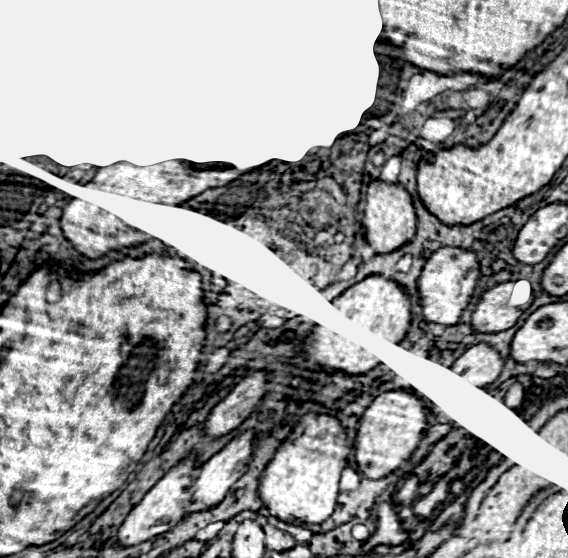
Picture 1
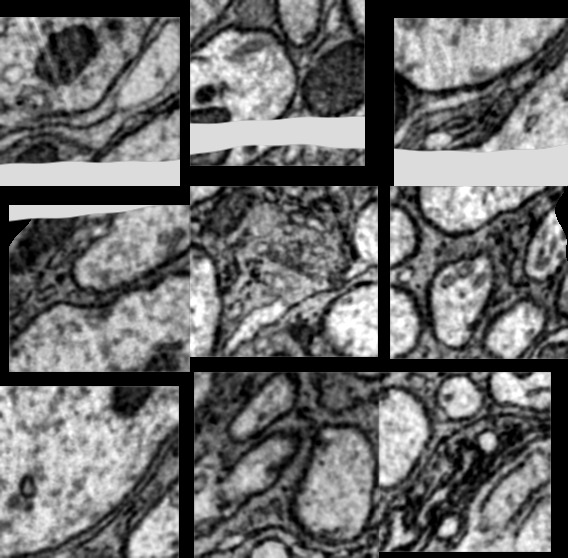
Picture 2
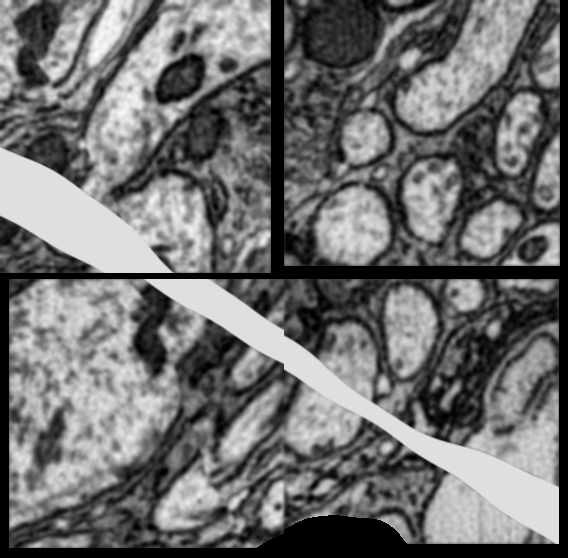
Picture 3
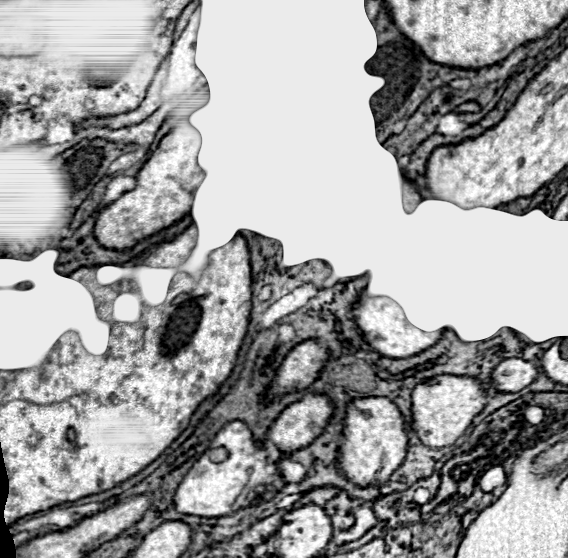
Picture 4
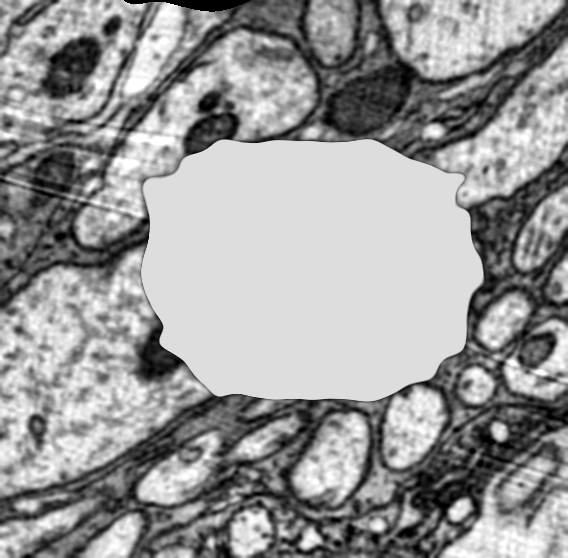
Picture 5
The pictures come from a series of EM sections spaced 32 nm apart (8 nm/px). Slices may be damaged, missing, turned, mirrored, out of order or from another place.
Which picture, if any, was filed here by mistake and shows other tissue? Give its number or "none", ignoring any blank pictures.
none

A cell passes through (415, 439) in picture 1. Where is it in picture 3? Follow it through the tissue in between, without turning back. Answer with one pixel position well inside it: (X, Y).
(412, 320)

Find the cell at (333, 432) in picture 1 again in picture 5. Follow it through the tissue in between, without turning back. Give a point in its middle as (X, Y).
(330, 468)

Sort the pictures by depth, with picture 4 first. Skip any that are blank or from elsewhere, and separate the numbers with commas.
4, 5, 2, 3, 1

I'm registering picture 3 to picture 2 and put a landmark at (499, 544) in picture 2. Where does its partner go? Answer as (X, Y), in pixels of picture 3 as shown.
(522, 429)

